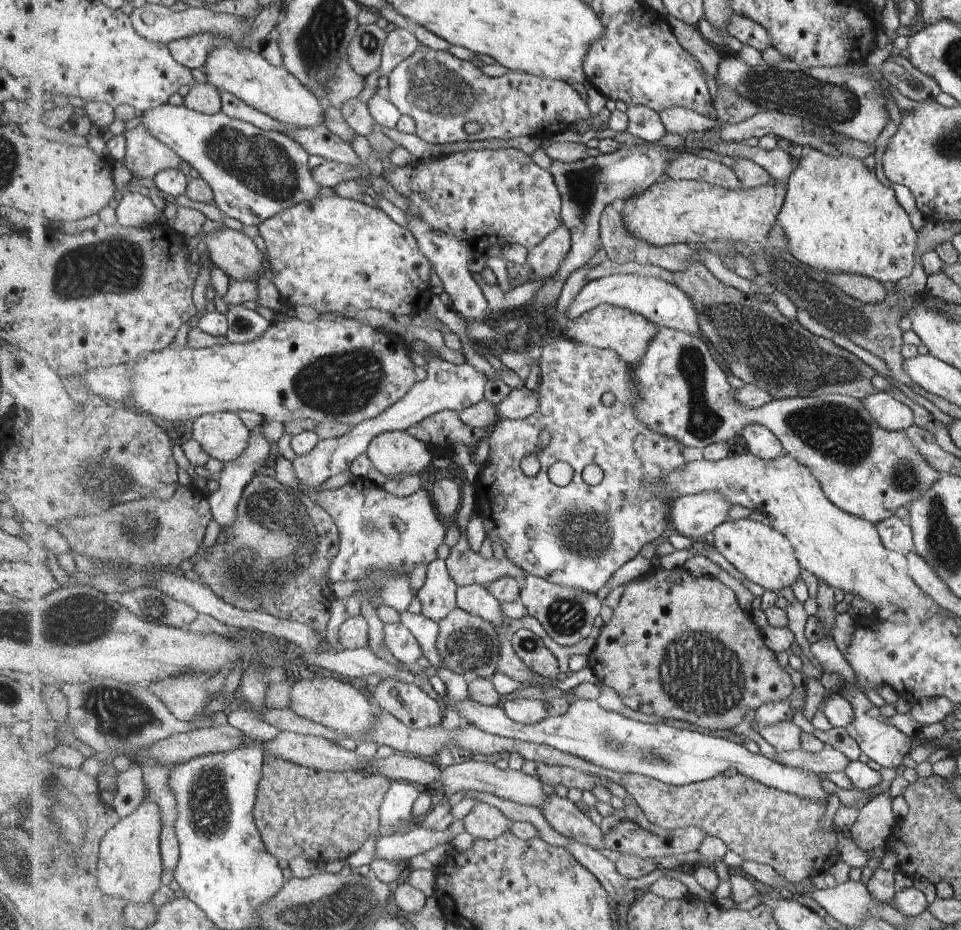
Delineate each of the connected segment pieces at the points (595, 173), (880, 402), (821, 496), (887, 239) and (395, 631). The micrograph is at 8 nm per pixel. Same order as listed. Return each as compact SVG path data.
M648 143L640 146L625 145L614 153L603 153L574 163L552 161L549 169L562 193L562 220L571 231L572 247L559 272L543 284L544 287L525 308L538 312L551 310L555 306L568 276L583 268L603 248L600 220L607 205L617 198L627 201L647 192L666 172L666 166L675 153L683 152L663 146L650 146Z
M876 392L863 402L881 428L888 431L905 431L913 424L914 415L911 409L887 392Z
M751 452L736 456L730 454L727 458L717 462L709 462L705 458L701 461L691 461L682 469L672 472L663 481L659 480L659 484L654 487L656 493L663 492L674 498L709 491L723 493L732 506L741 505L765 514L768 525L783 534L789 540L789 544L793 546L799 567L809 571L818 581L824 580L825 583L840 588L844 592L852 592L853 595L858 594L867 602L875 603L878 608L883 608L891 602L899 602L899 606L902 608L901 612L913 610L915 616L921 612L921 616L939 618L937 620L939 624L945 622L943 620L944 616L935 612L937 604L911 580L907 572L906 555L887 550L878 536L878 531L875 528L876 524L839 508L826 495L826 492L822 489L822 484L811 474L811 469L801 464L789 453L770 461L759 458Z
M812 148L789 176L778 222L786 232L789 250L799 260L825 274L855 273L874 278L881 284L895 283L911 274L917 234L913 232L907 214L897 204L893 190L885 188L861 158L844 153L830 155Z
M399 619L385 623L385 645L403 665L415 667L417 660L424 656L422 644Z

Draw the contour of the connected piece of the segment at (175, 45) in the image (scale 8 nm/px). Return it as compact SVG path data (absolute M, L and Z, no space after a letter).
M199 33L186 39L171 41L169 48L174 54L175 60L178 60L181 64L191 70L195 70L195 68L203 69L209 54L224 41L227 41L224 37Z

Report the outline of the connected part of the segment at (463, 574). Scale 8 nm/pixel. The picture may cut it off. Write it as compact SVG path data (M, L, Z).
M465 536L450 549L446 563L449 574L458 587L467 585L487 587L507 575L521 581L528 576L521 567L514 565L507 557L497 562L493 557L485 559L481 554L476 554L471 550Z

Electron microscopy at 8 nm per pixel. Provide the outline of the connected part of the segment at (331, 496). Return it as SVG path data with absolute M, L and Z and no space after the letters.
M356 477L341 488L323 489L316 497L315 501L331 515L340 532L340 551L330 568L332 582L359 581L365 579L368 573L378 567L383 571L394 571L401 575L410 576L413 568L417 568L419 564L429 566L438 559L437 552L445 542L445 530L448 525L441 514L437 514L436 504L427 494L427 487L408 497L396 497L389 494L383 486L373 484L366 477Z

